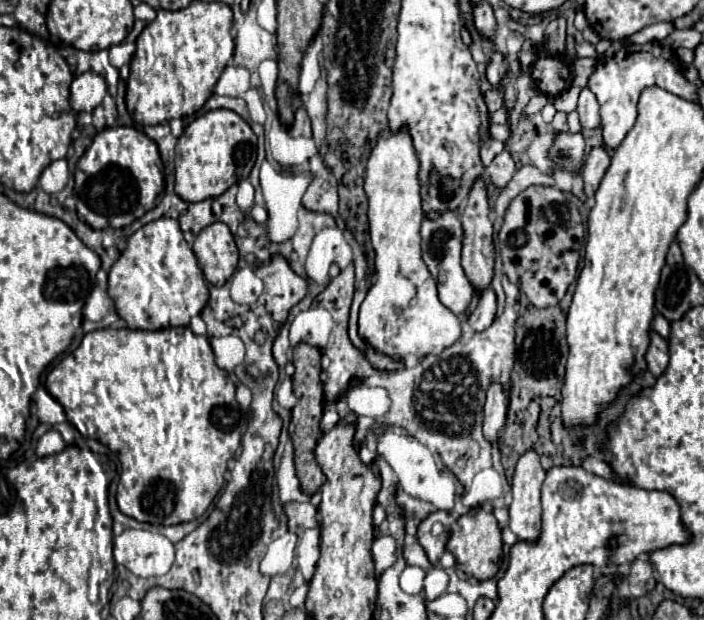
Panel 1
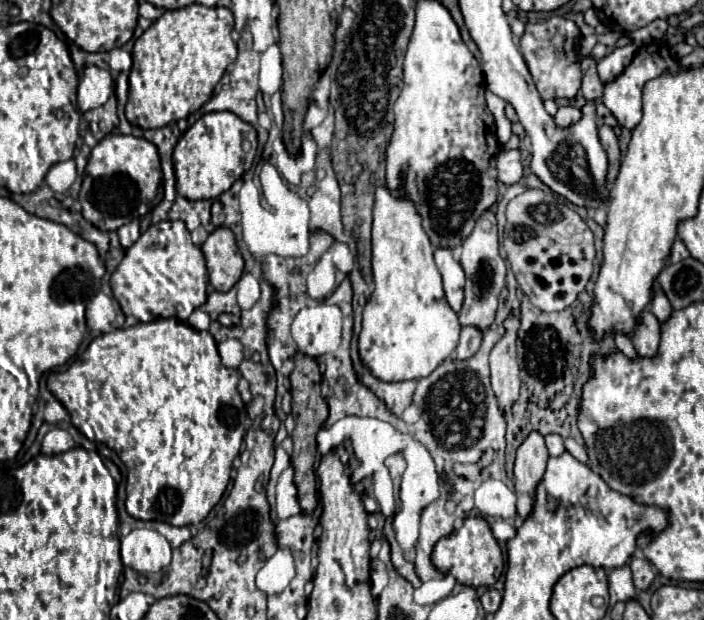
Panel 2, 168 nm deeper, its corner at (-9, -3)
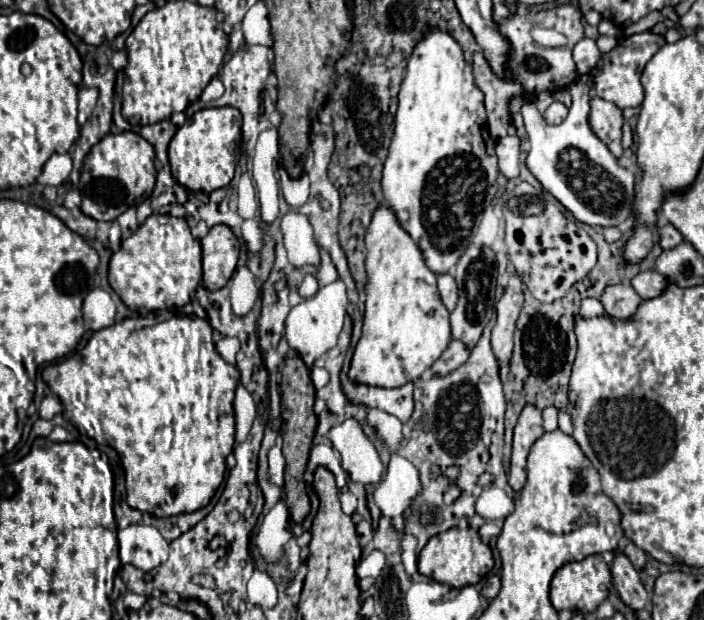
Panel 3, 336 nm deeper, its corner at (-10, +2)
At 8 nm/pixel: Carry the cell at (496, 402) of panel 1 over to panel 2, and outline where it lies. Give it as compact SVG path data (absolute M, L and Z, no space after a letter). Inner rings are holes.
M509 314L503 322L505 334L491 350L491 384L499 400L499 408L507 410L519 396L519 366L515 358L515 338L519 330L519 316Z

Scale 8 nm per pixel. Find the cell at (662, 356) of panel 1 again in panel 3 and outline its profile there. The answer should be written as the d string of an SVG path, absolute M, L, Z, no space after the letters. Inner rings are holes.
M630 285L606 287L602 295L602 305L614 319L624 319L624 321L632 319L640 303L642 303L642 297Z

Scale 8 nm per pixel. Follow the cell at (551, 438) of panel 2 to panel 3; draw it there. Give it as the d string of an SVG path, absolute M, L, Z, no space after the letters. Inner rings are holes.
M554 407L544 409L544 431L556 431L558 429L558 411Z

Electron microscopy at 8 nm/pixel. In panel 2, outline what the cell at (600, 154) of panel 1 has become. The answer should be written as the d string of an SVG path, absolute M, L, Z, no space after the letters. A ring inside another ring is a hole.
M603 124L599 126L599 140L609 156L609 174L607 174L607 180L609 180L609 186L613 186L615 178L617 178L617 172L619 172L619 160L621 160L621 152L619 152L619 144L617 144L617 136L613 132L611 126Z

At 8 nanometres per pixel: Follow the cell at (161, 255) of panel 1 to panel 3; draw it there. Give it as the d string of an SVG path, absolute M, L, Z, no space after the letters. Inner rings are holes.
M150 215L110 259L110 287L132 311L174 309L190 303L202 285L202 247L192 237L186 219L172 215Z

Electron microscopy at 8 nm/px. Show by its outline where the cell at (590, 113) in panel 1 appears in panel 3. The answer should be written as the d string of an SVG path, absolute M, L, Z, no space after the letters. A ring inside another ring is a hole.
M584 37L576 47L574 47L574 63L578 67L580 75L588 75L592 67L596 67L596 59L600 59L600 49L596 47L596 41Z

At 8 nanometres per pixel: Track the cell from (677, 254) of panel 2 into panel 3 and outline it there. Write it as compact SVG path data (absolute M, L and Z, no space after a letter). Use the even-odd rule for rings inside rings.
M664 223L660 227L660 247L662 249L672 249L672 247L678 247L682 243L682 235L678 233L676 227L672 227L670 223Z

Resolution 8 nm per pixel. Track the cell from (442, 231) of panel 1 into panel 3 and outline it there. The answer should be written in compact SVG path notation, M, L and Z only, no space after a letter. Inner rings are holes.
M452 273L438 275L438 291L440 291L440 297L442 297L444 305L448 307L448 311L454 311L456 301L458 301L458 287L456 287L456 279Z

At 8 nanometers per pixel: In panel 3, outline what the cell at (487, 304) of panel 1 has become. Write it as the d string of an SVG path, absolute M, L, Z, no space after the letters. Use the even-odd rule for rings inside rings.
M452 339L450 345L448 345L448 349L446 349L446 351L440 355L440 359L432 365L432 371L434 371L436 375L446 375L446 373L458 369L458 367L468 359L468 355L470 355L468 347L464 347L464 343L456 343L456 339Z

